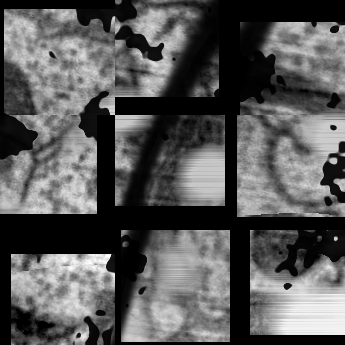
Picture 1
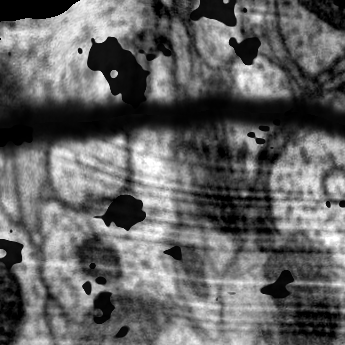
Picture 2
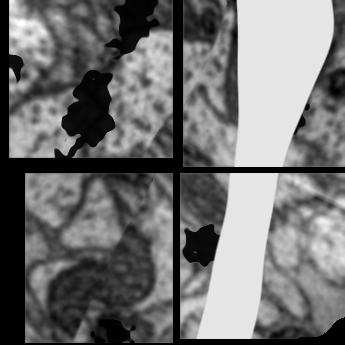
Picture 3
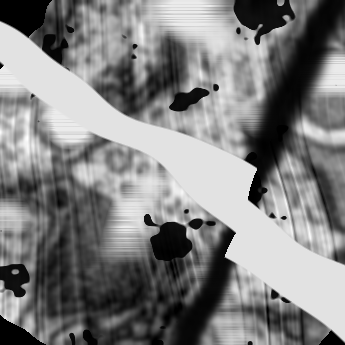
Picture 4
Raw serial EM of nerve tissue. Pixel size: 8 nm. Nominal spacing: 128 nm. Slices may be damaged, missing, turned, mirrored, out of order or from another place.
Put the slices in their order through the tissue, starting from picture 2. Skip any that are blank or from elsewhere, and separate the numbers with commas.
2, 1, 3, 4

